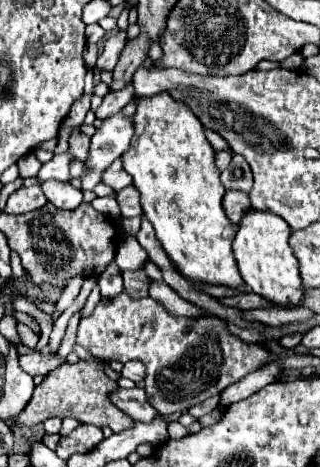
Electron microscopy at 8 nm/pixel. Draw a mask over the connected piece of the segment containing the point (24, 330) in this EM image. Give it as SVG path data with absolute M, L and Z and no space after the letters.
M18 323L16 325L16 331L18 331L18 337L20 337L20 341L26 345L26 347L30 347L30 349L36 349L36 343L38 343L38 335L28 327L28 325L24 325L24 323Z

